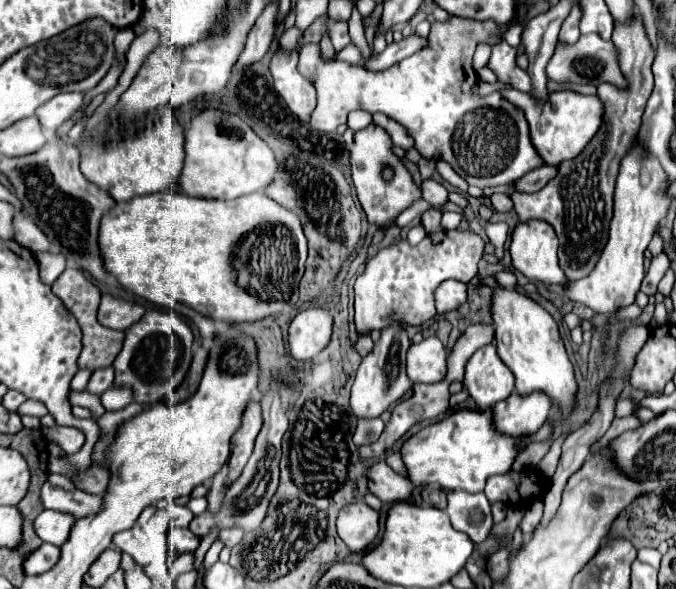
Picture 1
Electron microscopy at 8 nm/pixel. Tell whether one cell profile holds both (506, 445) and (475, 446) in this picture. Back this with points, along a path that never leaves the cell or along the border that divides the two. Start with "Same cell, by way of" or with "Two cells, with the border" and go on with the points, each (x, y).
Same cell, by way of (498, 458)

